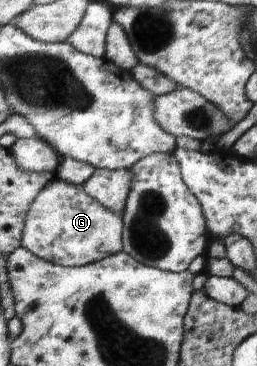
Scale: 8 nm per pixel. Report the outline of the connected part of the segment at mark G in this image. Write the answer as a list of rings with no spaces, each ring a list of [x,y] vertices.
[[[54,179],[40,197],[36,197],[36,205],[32,205],[32,213],[28,213],[28,233],[24,233],[24,248],[42,258],[43,261],[54,262],[60,266],[80,267],[95,264],[106,257],[123,251],[123,222],[121,215],[104,209],[82,187],[70,185],[62,180]]]

